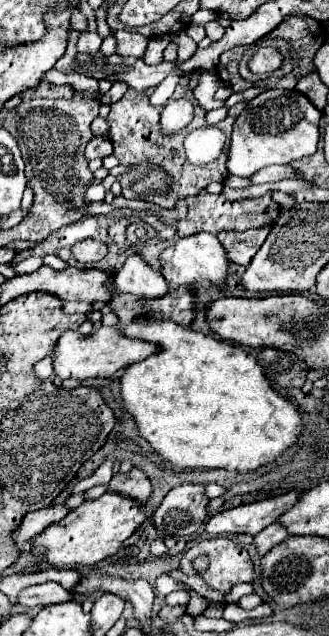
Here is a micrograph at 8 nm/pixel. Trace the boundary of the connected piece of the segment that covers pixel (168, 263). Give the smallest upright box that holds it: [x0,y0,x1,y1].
[161,233,231,285]

